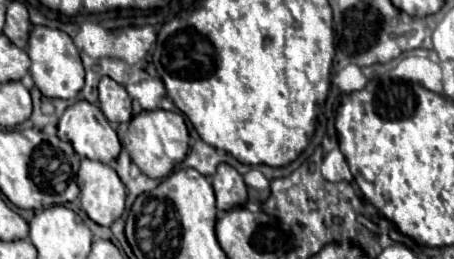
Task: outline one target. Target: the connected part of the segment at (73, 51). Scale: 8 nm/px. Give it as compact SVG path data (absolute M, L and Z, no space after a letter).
M33 26L29 34L27 54L31 60L31 76L35 86L43 92L47 98L75 98L79 90L83 88L83 64L79 58L79 50L75 48L73 40L61 32L47 26Z

